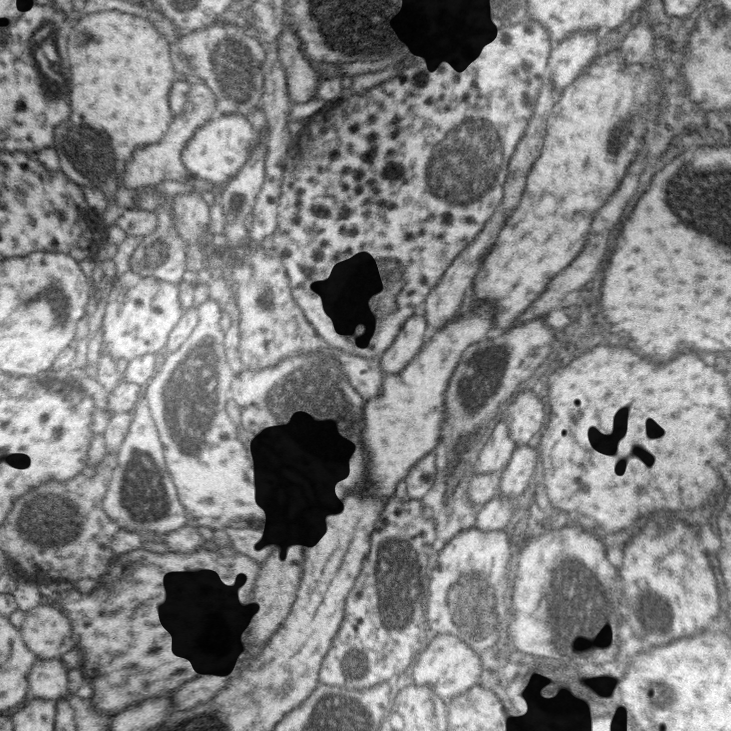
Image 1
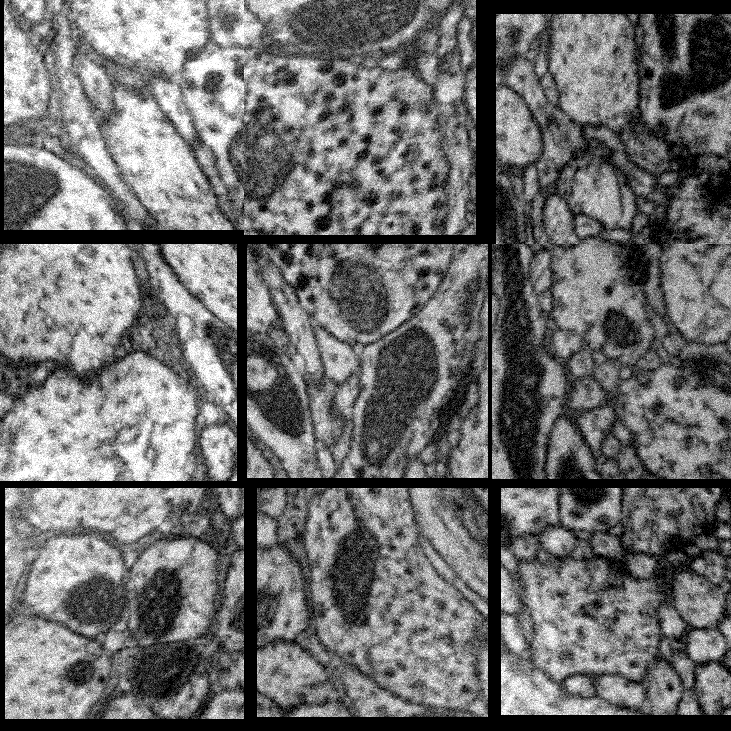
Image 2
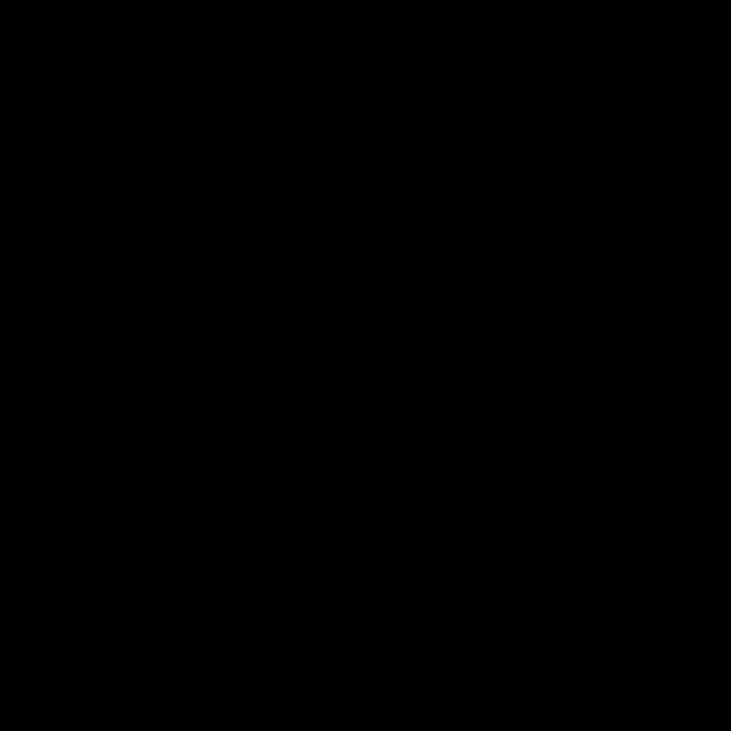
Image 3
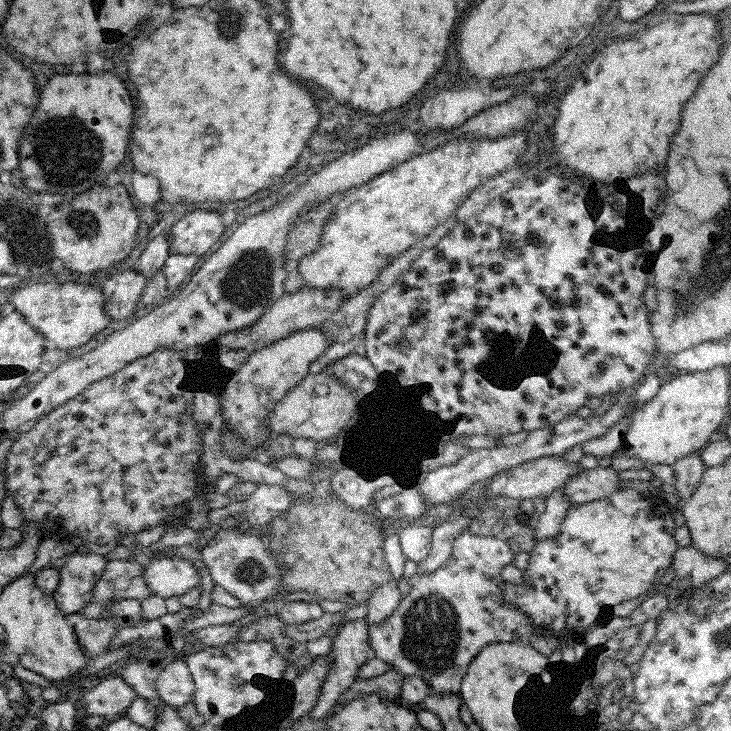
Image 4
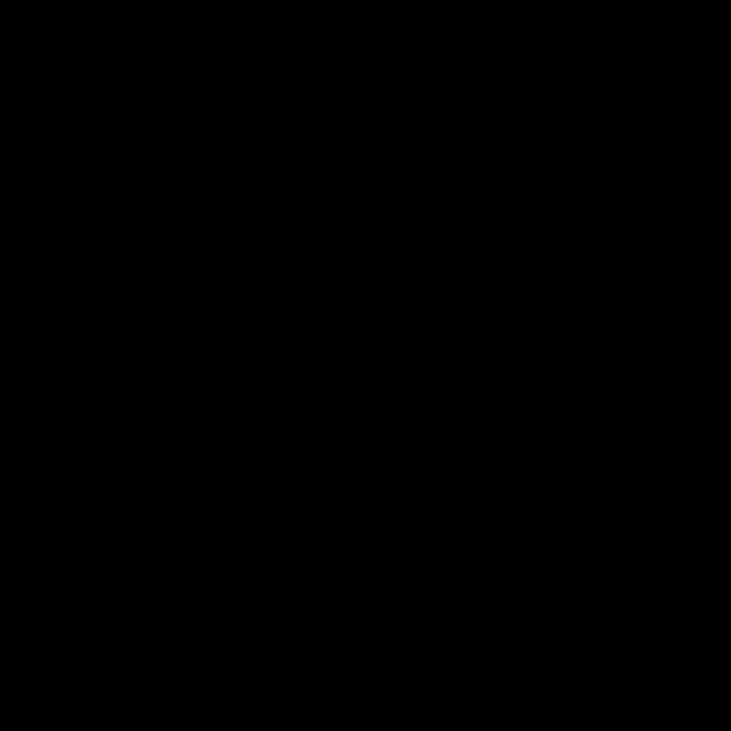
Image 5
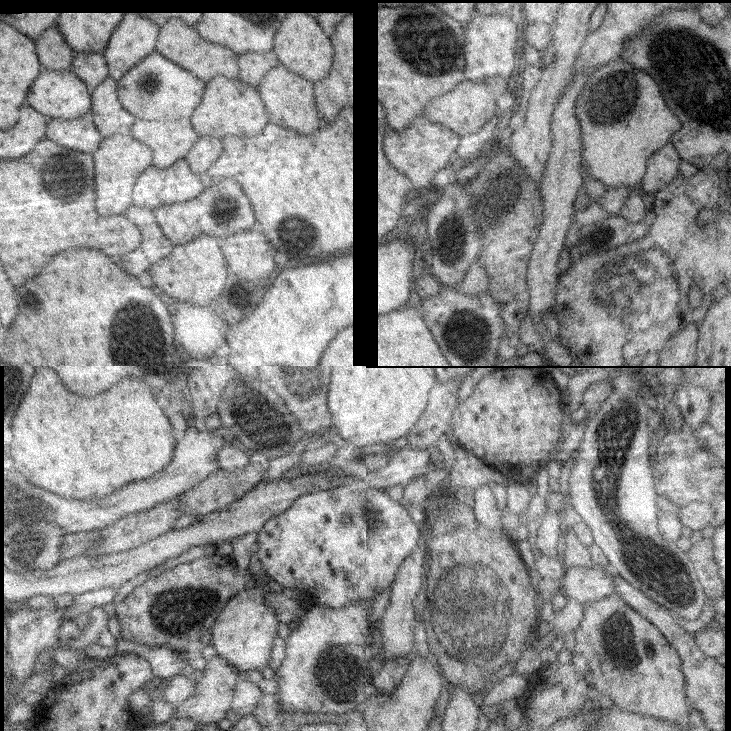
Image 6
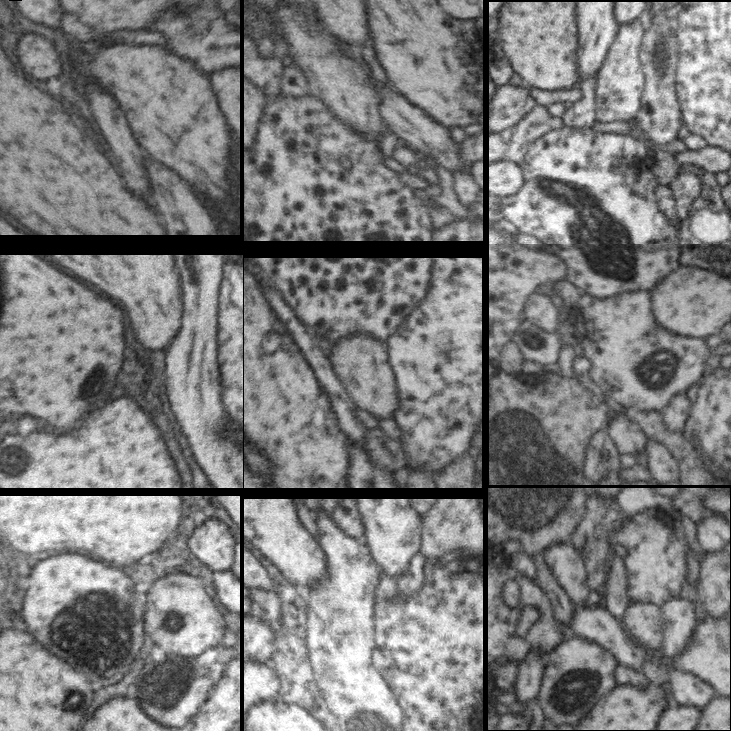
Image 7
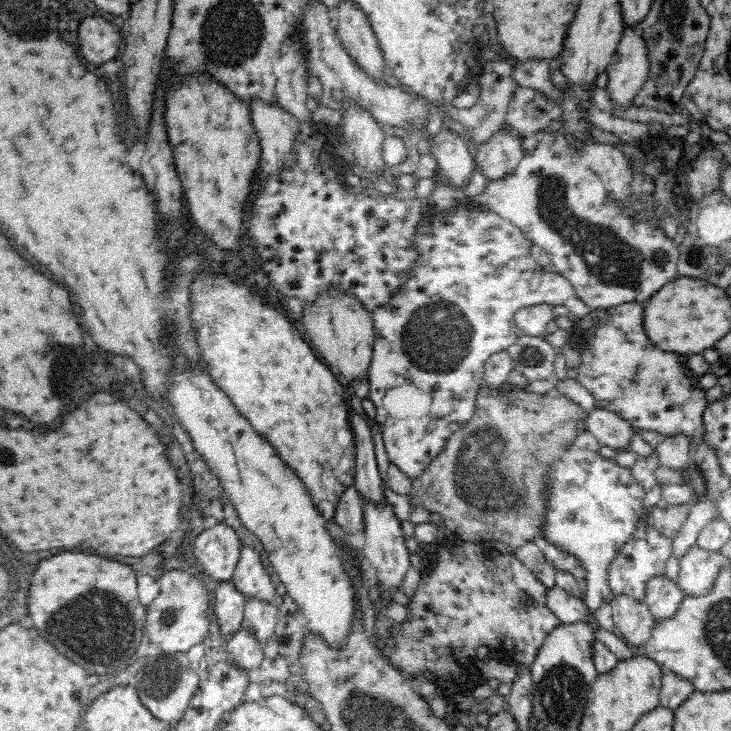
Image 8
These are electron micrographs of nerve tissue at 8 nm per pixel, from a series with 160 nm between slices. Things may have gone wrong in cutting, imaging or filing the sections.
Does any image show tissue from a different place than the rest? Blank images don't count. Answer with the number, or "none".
6

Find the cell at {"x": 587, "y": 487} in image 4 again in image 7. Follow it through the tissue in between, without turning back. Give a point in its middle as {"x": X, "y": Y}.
{"x": 512, "y": 144}

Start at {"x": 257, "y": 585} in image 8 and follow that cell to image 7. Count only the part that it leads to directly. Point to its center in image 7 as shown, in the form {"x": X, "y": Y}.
{"x": 248, "y": 571}

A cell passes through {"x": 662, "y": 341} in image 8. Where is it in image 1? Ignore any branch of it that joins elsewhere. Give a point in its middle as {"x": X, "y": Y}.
{"x": 28, "y": 309}

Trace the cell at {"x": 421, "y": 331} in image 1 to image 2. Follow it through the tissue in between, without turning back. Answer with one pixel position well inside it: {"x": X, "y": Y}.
{"x": 340, "y": 360}

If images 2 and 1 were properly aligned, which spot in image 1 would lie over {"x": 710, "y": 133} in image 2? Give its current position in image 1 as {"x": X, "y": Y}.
{"x": 13, "y": 132}

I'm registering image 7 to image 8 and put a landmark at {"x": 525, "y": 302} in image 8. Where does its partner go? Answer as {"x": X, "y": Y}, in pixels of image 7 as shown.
{"x": 527, "y": 292}

